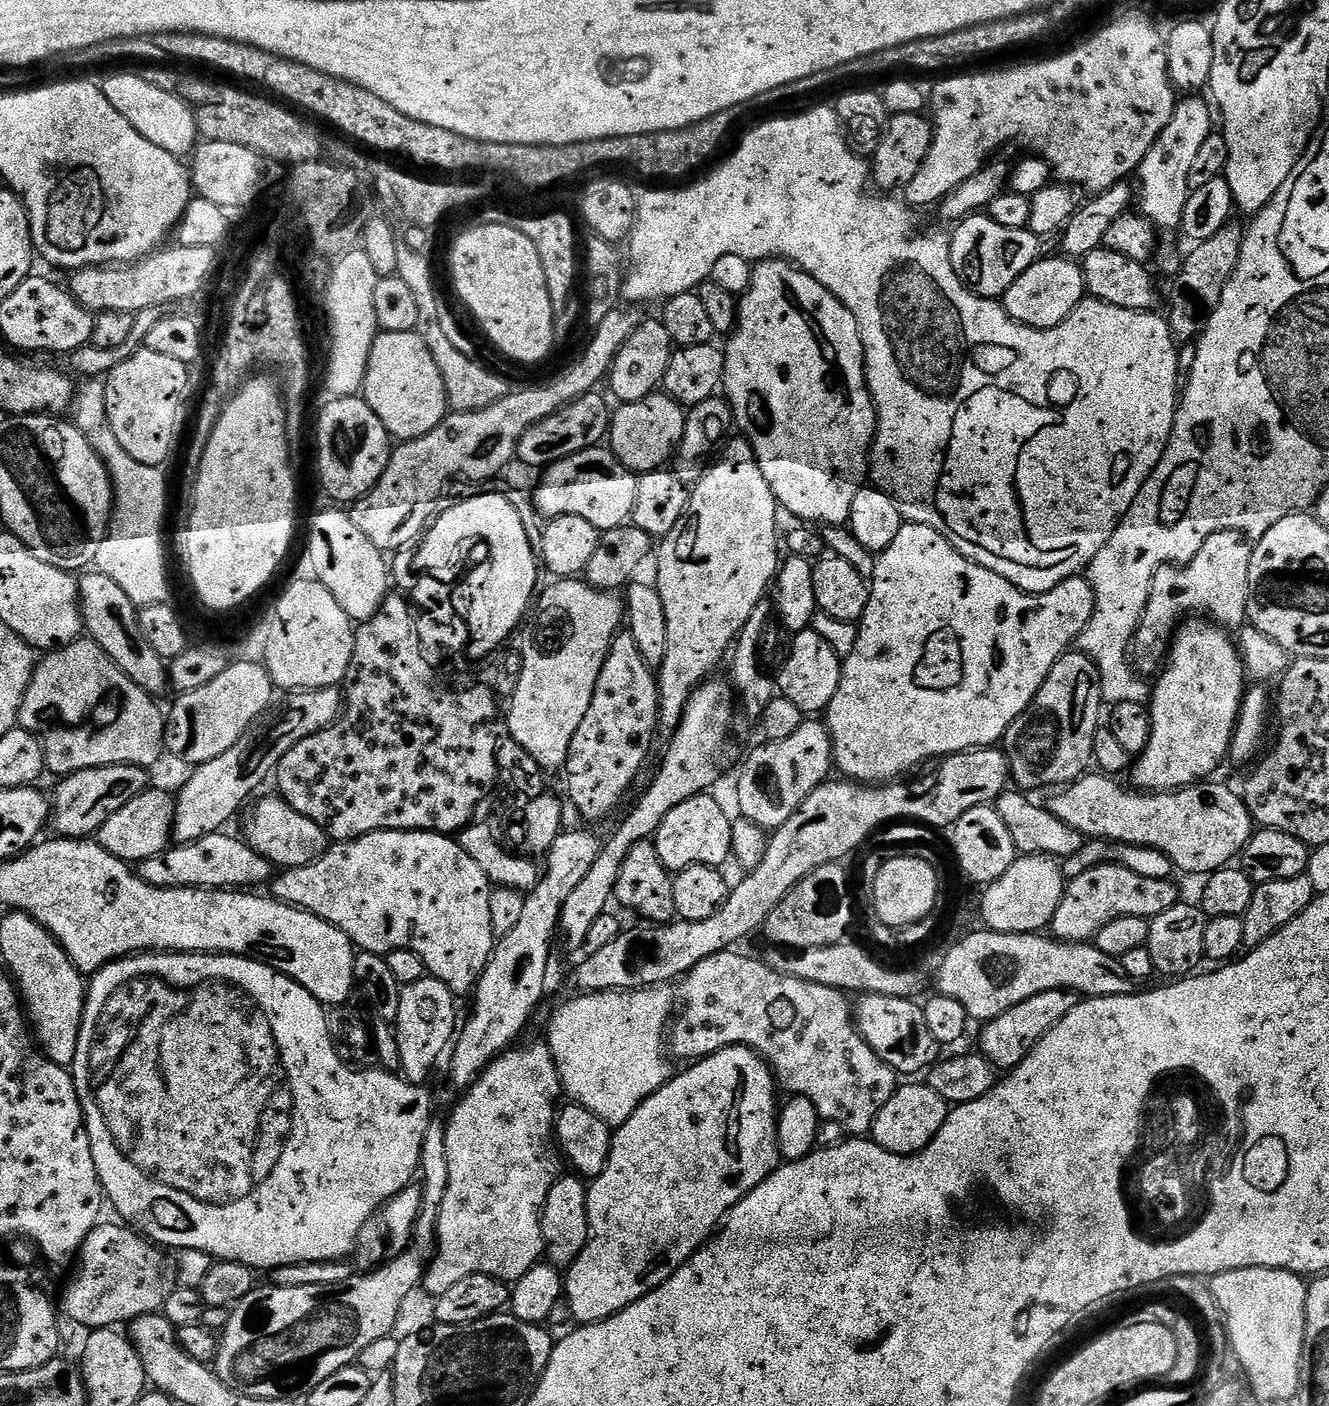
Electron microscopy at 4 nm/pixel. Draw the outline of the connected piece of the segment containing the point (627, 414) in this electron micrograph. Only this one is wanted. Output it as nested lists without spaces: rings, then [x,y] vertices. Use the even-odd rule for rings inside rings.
[[[660,390],[638,402],[620,404],[612,414],[610,451],[631,472],[643,474],[663,469],[667,465],[664,463],[677,455],[680,442],[684,439],[685,419],[684,407]]]

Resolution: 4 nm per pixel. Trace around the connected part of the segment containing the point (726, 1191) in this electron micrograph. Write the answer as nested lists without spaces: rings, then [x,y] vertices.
[[[741,1044],[718,1050],[714,1054],[705,1056],[703,1060],[697,1060],[685,1072],[677,1071],[671,1080],[667,1080],[662,1087],[650,1094],[626,1118],[624,1124],[615,1129],[612,1138],[610,1158],[606,1162],[606,1170],[601,1176],[591,1181],[588,1189],[588,1244],[582,1250],[580,1257],[567,1269],[564,1280],[564,1296],[566,1297],[572,1319],[577,1325],[597,1324],[638,1302],[646,1294],[653,1292],[672,1273],[677,1272],[690,1257],[703,1248],[707,1240],[711,1240],[714,1233],[721,1227],[722,1221],[727,1217],[728,1211],[736,1205],[754,1186],[758,1186],[769,1174],[779,1168],[782,1163],[780,1147],[778,1146],[778,1134],[776,1133],[776,1117],[778,1115],[778,1100],[776,1104],[776,1092],[778,1085],[776,1077],[760,1055],[753,1048],[744,1048]]]

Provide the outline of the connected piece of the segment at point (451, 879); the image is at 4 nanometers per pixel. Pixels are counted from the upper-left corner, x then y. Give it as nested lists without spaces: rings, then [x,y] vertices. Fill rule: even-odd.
[[[372,832],[368,836],[362,837],[361,840],[336,842],[329,847],[322,858],[318,858],[312,864],[301,868],[289,868],[283,874],[277,875],[271,881],[271,888],[271,895],[275,899],[303,908],[306,912],[313,912],[318,918],[333,924],[335,928],[342,929],[357,949],[381,954],[403,948],[414,950],[414,954],[418,954],[418,958],[424,960],[428,976],[433,980],[442,981],[451,992],[457,994],[471,993],[475,989],[476,983],[479,982],[481,974],[484,973],[490,962],[492,949],[495,948],[498,939],[490,926],[490,894],[493,885],[482,870],[482,866],[478,866],[478,862],[474,862],[474,858],[470,858],[470,854],[466,854],[466,850],[462,850],[462,846],[451,835],[443,832]]]

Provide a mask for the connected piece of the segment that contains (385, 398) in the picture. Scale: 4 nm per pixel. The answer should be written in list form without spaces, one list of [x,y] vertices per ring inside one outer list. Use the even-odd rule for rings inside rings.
[[[381,331],[377,335],[364,375],[362,399],[378,414],[389,436],[400,442],[430,434],[450,412],[442,374],[419,331]]]

